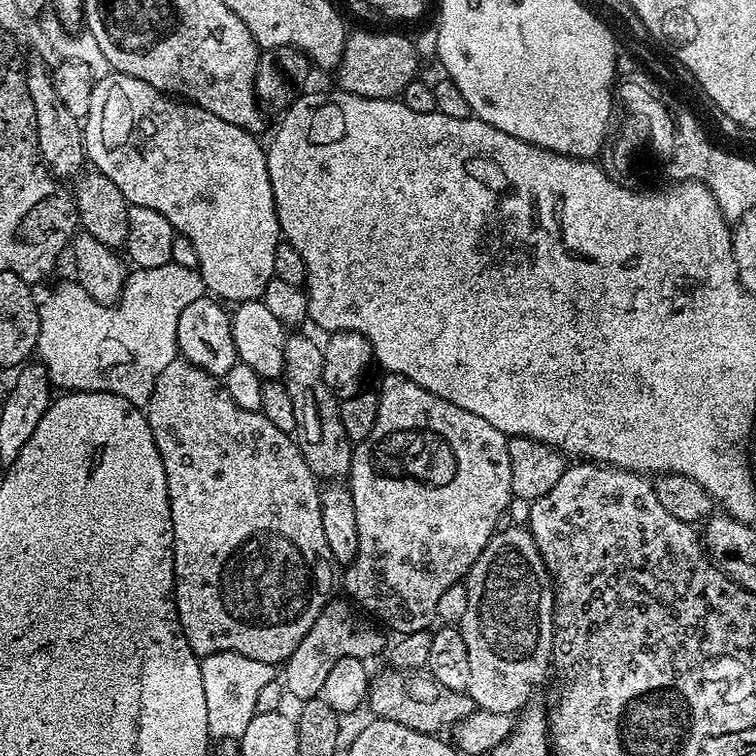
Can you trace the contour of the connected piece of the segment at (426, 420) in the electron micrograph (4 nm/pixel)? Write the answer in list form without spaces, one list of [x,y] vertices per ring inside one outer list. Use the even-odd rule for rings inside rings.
[[[391,374],[383,378],[385,380],[378,387],[378,418],[374,418],[374,430],[370,430],[370,434],[366,434],[366,438],[359,441],[352,450],[350,487],[354,498],[354,518],[358,518],[358,554],[343,569],[344,588],[349,592],[347,595],[365,613],[373,612],[368,614],[375,617],[385,629],[393,628],[396,634],[405,636],[411,632],[425,631],[429,627],[432,611],[439,606],[440,599],[459,580],[461,583],[467,577],[478,554],[482,554],[482,550],[488,545],[488,539],[498,531],[500,515],[507,510],[508,503],[513,503],[510,453],[507,450],[509,437],[490,426],[486,418],[478,418],[478,414],[470,414],[470,410],[462,410],[462,406],[454,406],[454,402],[446,402],[445,399],[438,398],[438,394],[430,394],[430,390],[422,390],[422,386],[418,386],[418,382],[410,382],[410,378]]]

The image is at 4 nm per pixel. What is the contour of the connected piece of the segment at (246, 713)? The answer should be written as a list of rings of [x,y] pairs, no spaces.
[[[219,652],[203,657],[202,690],[206,690],[206,718],[208,735],[217,741],[236,740],[246,730],[253,715],[262,686],[274,678],[273,665],[246,658],[237,652]]]

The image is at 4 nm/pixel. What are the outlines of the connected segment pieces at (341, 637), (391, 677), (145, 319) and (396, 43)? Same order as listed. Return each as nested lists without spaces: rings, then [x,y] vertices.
[[[329,599],[318,614],[314,626],[310,626],[306,638],[298,642],[298,650],[294,650],[294,654],[290,654],[290,658],[282,665],[282,671],[284,671],[282,683],[287,695],[291,699],[293,696],[296,702],[319,697],[323,693],[327,676],[331,674],[334,664],[343,656],[360,656],[361,654],[365,657],[376,656],[384,648],[384,640],[380,637],[381,629],[371,619],[361,615],[347,599],[344,599],[345,601],[336,599]]]
[[[387,671],[371,681],[366,708],[372,711],[373,717],[410,726],[410,730],[440,734],[443,733],[443,728],[455,729],[456,724],[465,720],[474,710],[467,692],[450,690],[450,686],[440,686],[430,674]]]
[[[173,263],[129,271],[120,299],[113,305],[94,302],[79,282],[58,285],[40,304],[40,333],[36,343],[39,363],[48,372],[48,383],[64,392],[109,392],[143,409],[150,394],[154,394],[158,374],[178,359],[176,339],[182,310],[205,292],[197,269]]]
[[[356,32],[345,39],[344,53],[334,75],[340,83],[337,84],[339,91],[390,100],[403,94],[408,83],[417,79],[416,67],[421,64],[409,37],[399,36],[396,32]]]

